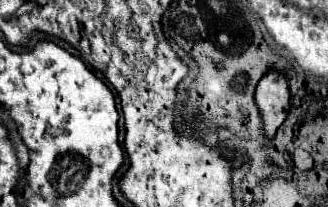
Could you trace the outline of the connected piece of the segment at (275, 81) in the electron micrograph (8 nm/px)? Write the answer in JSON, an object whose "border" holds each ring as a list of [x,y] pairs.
{"border":[[[267,70],[257,86],[255,100],[263,116],[263,134],[271,138],[289,110],[289,82],[285,72]]]}

